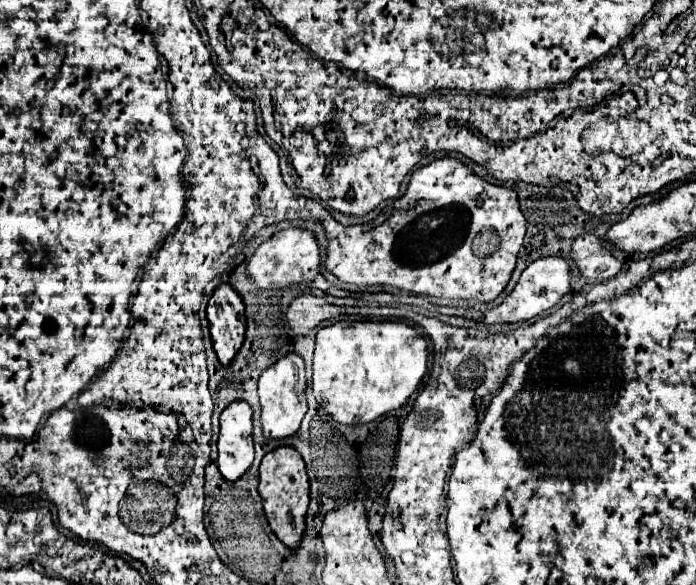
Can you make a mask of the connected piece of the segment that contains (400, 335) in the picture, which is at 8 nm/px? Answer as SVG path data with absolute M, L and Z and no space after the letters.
M360 321L358 327L346 323L334 323L330 327L322 327L316 335L312 389L316 401L328 415L332 415L334 421L342 425L370 423L388 411L400 409L408 401L408 397L418 389L422 377L426 375L426 369L428 369L428 343L412 327L392 321Z

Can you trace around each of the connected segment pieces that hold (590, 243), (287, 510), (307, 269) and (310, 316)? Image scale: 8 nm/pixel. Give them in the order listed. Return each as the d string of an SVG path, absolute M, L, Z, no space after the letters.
M580 235L574 239L570 249L570 259L586 279L612 279L620 273L622 263L612 257L612 251L596 235Z
M278 447L276 451L270 451L260 465L260 483L258 493L262 497L264 515L268 519L268 525L272 533L288 547L298 549L304 529L306 529L306 511L310 503L310 485L304 461L300 453L292 447Z
M292 227L278 231L254 251L254 255L248 261L248 277L254 281L258 291L272 291L272 289L284 289L290 285L308 283L320 289L322 293L326 293L330 289L330 283L320 275L318 265L320 265L320 253L318 253L316 237L306 229Z
M300 295L292 301L292 305L288 307L286 319L290 329L296 335L308 335L314 327L318 327L322 321L328 319L336 319L340 317L344 311L342 307L334 307L328 305L324 297L314 297L314 295Z

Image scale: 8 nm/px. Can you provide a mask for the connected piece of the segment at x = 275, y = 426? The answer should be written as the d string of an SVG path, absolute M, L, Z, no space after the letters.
M286 355L274 367L266 369L258 381L258 393L262 403L262 433L268 439L284 439L298 433L300 423L308 411L306 407L306 375L304 375L304 361L300 355Z

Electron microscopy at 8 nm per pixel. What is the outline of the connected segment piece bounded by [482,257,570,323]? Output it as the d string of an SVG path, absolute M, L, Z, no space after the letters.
M544 257L532 261L520 275L520 281L512 289L506 299L494 307L492 311L486 311L482 321L484 323L520 323L528 321L532 317L538 317L540 313L554 307L562 295L570 291L570 263L562 257Z

